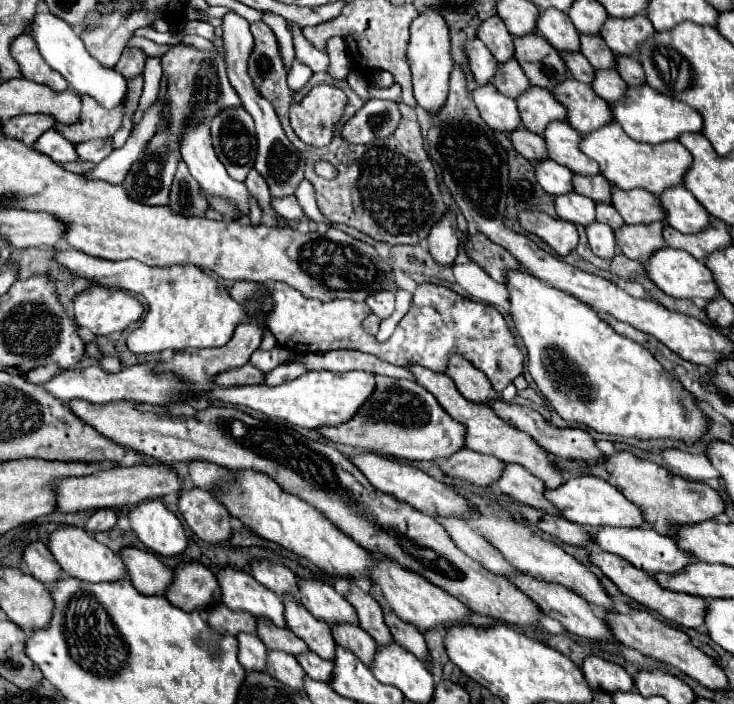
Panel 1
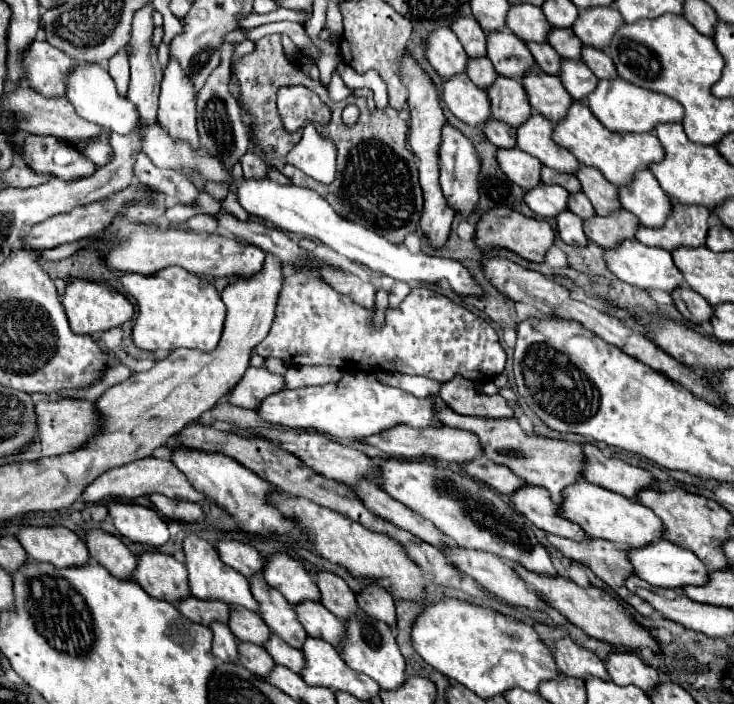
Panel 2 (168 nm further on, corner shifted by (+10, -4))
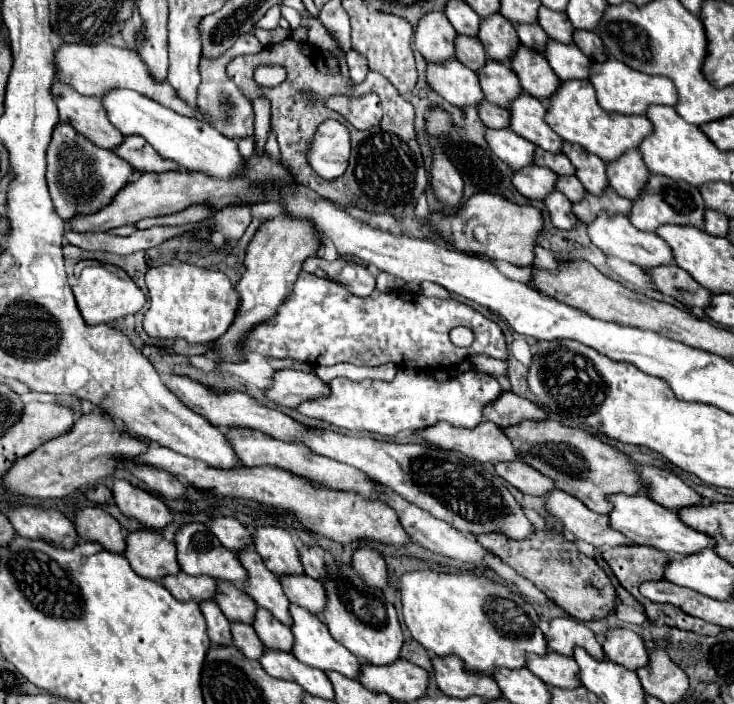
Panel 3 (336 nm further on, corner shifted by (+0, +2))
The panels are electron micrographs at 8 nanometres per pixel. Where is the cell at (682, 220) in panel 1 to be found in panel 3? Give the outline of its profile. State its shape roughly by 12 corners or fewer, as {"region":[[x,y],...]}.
{"region":[[636,149],[606,165],[610,187],[640,197],[650,171]]}

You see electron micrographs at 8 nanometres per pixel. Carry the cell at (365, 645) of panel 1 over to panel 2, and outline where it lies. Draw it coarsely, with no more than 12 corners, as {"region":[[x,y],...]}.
{"region":[[322,603],[294,607],[306,633],[340,647],[346,623]]}

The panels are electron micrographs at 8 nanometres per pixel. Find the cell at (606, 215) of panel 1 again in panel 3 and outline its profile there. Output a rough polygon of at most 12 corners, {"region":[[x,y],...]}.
{"region":[[558,175],[556,187],[572,203],[586,193],[574,175]]}

